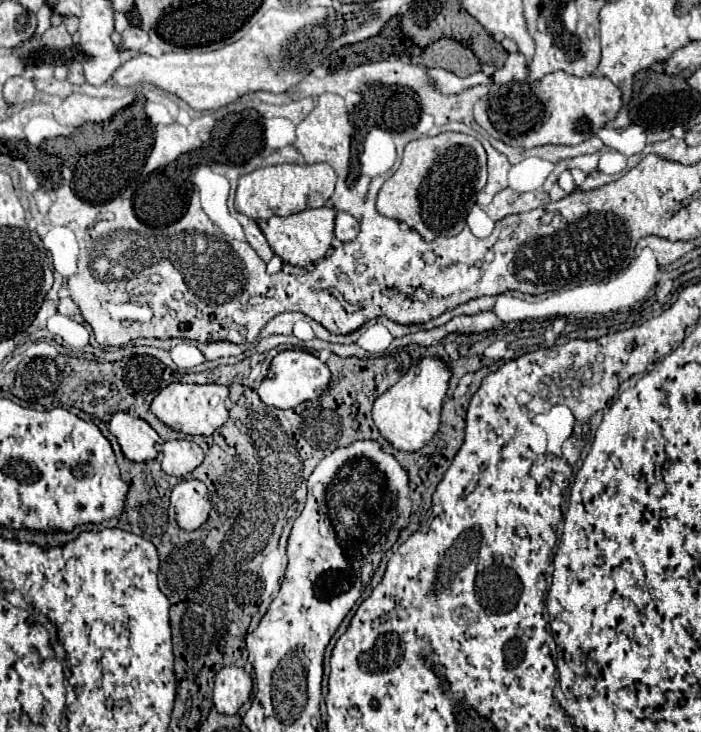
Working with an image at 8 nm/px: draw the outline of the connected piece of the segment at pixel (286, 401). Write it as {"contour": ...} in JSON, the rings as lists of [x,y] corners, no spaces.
{"contour":[[[290,349],[278,353],[272,363],[270,363],[270,373],[258,387],[260,399],[268,407],[278,407],[278,409],[290,409],[300,405],[302,401],[316,399],[320,397],[330,383],[330,369],[326,363],[322,363],[314,353],[302,351],[302,349]]]}

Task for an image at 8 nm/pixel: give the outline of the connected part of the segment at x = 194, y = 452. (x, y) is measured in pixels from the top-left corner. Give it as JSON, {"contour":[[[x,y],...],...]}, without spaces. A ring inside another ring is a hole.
{"contour":[[[172,439],[162,445],[162,469],[168,475],[186,477],[202,463],[202,459],[204,453],[194,441]]]}

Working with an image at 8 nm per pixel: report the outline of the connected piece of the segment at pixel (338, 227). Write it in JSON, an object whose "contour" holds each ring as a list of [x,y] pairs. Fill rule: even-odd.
{"contour":[[[336,211],[336,223],[334,223],[334,237],[338,241],[352,241],[358,235],[358,221],[346,213],[346,211]]]}

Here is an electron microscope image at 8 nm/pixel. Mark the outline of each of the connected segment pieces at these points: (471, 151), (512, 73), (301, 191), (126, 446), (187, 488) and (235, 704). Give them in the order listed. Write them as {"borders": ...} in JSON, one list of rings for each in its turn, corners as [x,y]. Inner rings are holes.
{"borders":[[[[440,133],[436,137],[420,137],[404,147],[398,171],[388,181],[384,181],[382,189],[378,191],[376,209],[380,215],[392,217],[412,227],[414,231],[420,233],[424,241],[434,241],[440,235],[452,237],[464,229],[468,209],[474,205],[476,195],[484,189],[484,185],[486,185],[486,151],[476,137],[464,133]]],[[[510,53],[506,63],[504,63],[504,67],[496,69],[492,79],[494,79],[494,83],[504,85],[504,83],[512,83],[512,81],[524,81],[528,75],[530,75],[530,71],[528,71],[524,55]]],[[[290,163],[290,165],[260,167],[238,179],[236,211],[254,221],[266,221],[274,215],[300,213],[306,207],[326,205],[334,193],[334,185],[336,185],[336,173],[328,163],[314,163],[314,165]]],[[[120,411],[112,415],[108,429],[112,435],[118,437],[118,443],[126,459],[152,461],[158,455],[156,451],[158,433],[144,419]]],[[[198,479],[180,481],[170,495],[170,503],[176,509],[176,521],[184,531],[198,529],[210,513],[208,487]]],[[[228,665],[214,677],[214,707],[218,713],[234,715],[250,697],[252,677],[244,667]]]]}

